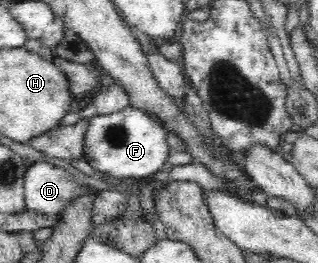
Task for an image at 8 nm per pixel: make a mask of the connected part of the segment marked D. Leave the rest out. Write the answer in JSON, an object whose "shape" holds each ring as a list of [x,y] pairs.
{"shape":[[[44,161],[28,163],[25,208],[46,216],[58,214],[77,196],[78,188],[80,185],[68,169]]]}

